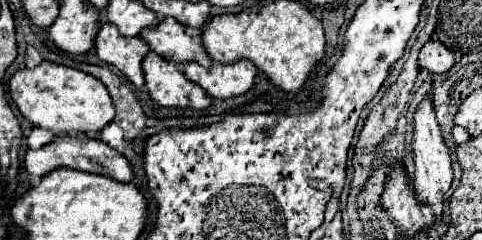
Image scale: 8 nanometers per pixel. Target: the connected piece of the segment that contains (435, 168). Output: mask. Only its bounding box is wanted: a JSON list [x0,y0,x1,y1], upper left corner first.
[411,96,453,220]

